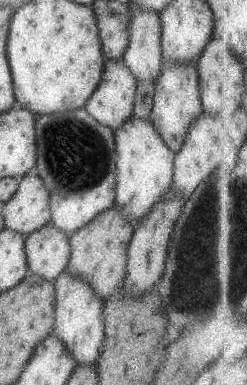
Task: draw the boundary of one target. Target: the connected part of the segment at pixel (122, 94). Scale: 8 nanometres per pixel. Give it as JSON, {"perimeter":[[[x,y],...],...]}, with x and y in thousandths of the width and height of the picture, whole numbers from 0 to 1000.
{"perimeter":[[[433,153],[401,218],[344,265],[344,291],[409,327],[482,332],[538,301],[551,221],[555,208],[494,156]]]}

